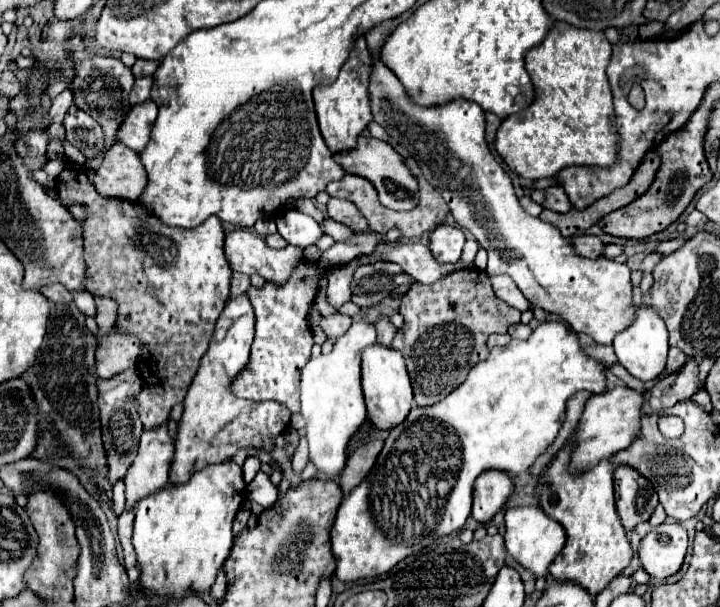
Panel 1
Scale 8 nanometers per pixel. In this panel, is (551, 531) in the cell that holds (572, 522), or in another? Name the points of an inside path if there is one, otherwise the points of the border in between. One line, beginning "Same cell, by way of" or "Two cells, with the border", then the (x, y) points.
Two cells, with the border (539, 505), (548, 517), (562, 525), (567, 535), (564, 548), (548, 567), (549, 577)

